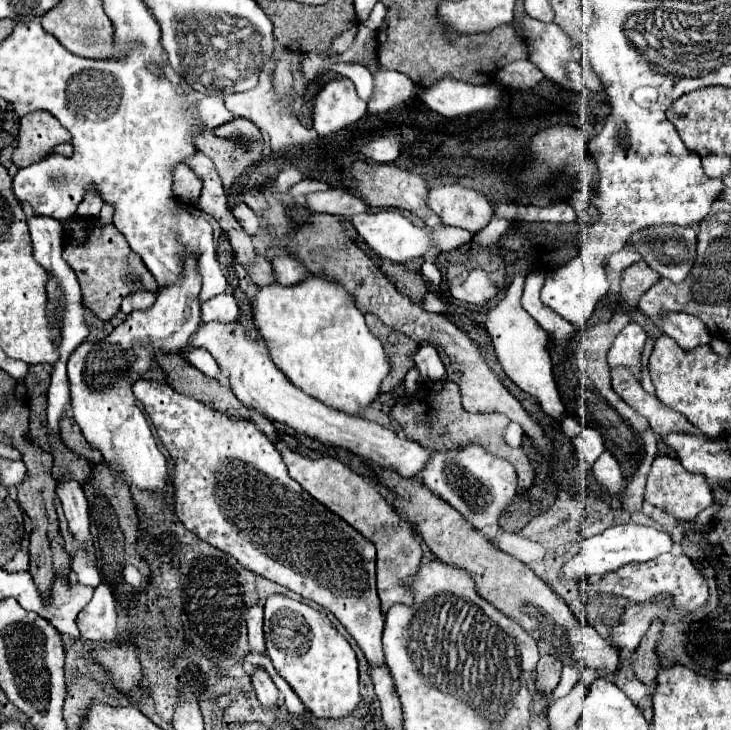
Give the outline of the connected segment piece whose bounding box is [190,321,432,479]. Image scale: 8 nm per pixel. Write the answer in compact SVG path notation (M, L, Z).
M242 321L202 323L198 331L192 335L190 347L206 349L216 359L220 369L228 373L230 389L234 391L234 395L244 405L256 409L260 415L268 417L270 421L282 423L294 429L296 433L316 439L324 445L336 445L336 447L348 449L354 455L360 455L362 459L374 465L380 465L382 469L396 471L404 479L412 479L412 477L422 479L424 467L428 465L432 455L430 449L422 447L412 439L402 439L392 429L386 429L374 421L368 421L364 417L352 417L332 407L326 407L324 403L316 401L314 397L310 397L308 393L292 385L290 379L274 365L268 343L260 335L252 339L250 331L242 325Z

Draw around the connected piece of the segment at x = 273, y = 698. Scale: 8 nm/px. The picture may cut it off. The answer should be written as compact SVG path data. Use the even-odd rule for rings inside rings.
M258 667L252 675L252 685L256 689L256 695L258 695L258 701L264 709L276 709L280 705L280 699L278 699L278 689L276 685L272 683L270 675Z

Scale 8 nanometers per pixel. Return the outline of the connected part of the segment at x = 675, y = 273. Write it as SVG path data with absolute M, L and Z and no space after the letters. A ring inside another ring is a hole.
M650 227L648 237L642 243L630 243L626 249L634 249L644 255L648 267L660 277L672 283L682 283L696 259L696 231L692 227ZM648 245L648 253L644 249Z

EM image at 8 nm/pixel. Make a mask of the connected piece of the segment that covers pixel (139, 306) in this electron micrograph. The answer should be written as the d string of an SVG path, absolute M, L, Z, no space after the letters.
M138 291L136 295L130 295L128 299L124 299L120 311L122 311L124 315L130 315L132 311L146 311L146 309L150 309L150 307L154 305L154 301L156 301L156 295L154 295L154 293Z

